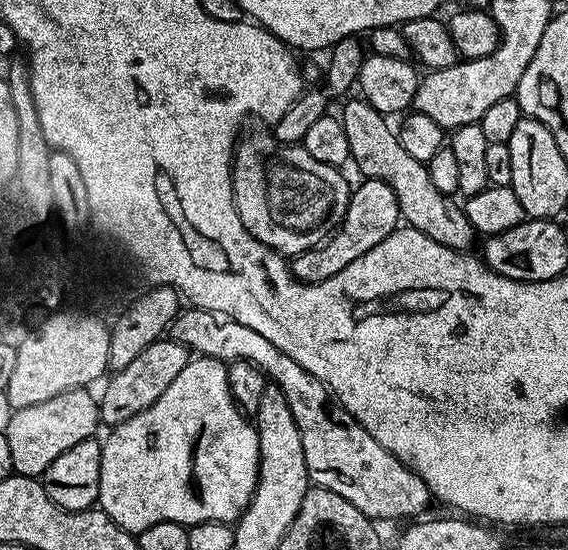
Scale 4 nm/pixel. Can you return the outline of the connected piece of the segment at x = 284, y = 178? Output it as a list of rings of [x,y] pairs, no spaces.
[[[258,129],[245,137],[246,134],[237,142],[230,171],[240,223],[244,223],[244,227],[253,237],[260,239],[260,243],[283,255],[318,248],[342,224],[342,216],[350,202],[351,182],[346,182],[335,166],[320,163],[320,159],[312,159],[312,155],[308,155],[301,144],[281,145],[274,138],[273,132],[266,130],[265,133]]]

